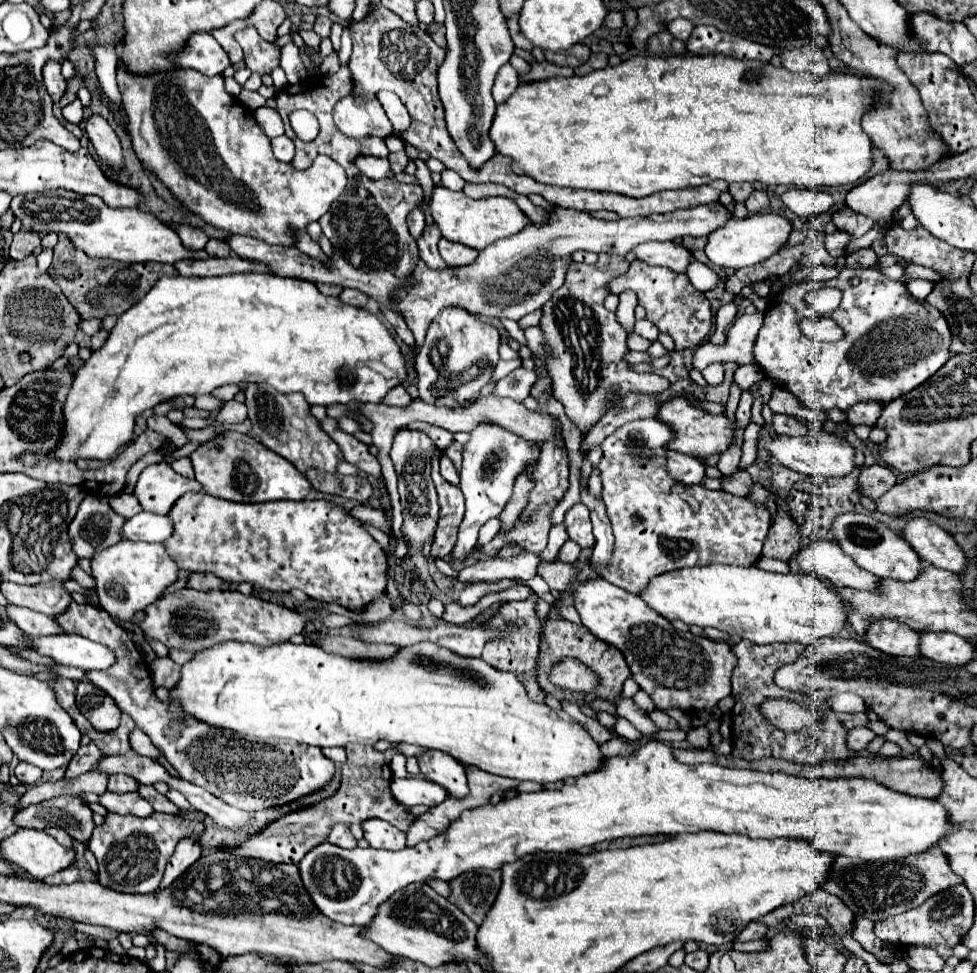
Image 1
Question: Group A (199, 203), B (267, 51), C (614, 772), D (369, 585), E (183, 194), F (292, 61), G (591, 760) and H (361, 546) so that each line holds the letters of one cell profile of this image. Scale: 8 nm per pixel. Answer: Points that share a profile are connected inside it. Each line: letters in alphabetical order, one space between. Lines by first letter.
A E
B
C
D H
F
G

